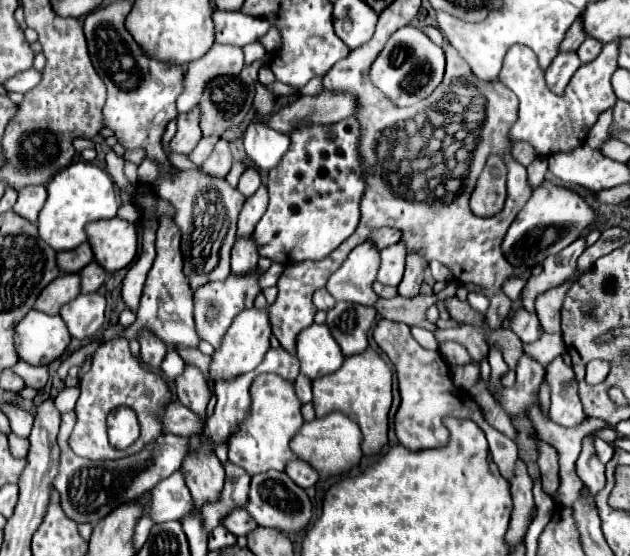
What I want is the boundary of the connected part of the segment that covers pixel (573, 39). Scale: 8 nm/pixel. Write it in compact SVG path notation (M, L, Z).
M580 18L570 26L570 30L566 32L566 38L562 40L562 44L560 44L560 50L562 52L566 52L566 50L576 50L582 42L584 42L584 38L586 38L588 34L584 34L584 28L580 26Z

